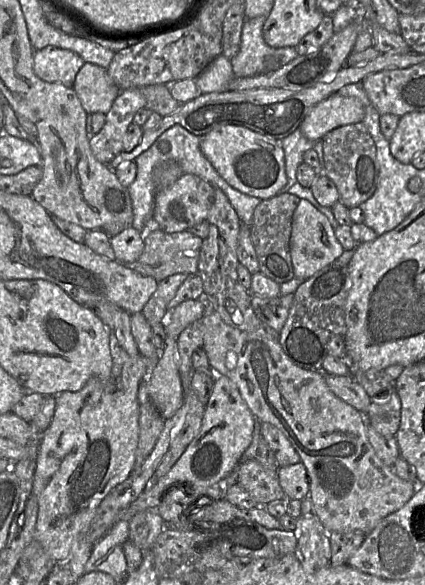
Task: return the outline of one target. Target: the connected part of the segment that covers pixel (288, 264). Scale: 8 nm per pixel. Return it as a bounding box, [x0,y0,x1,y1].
[250,191,300,284]

